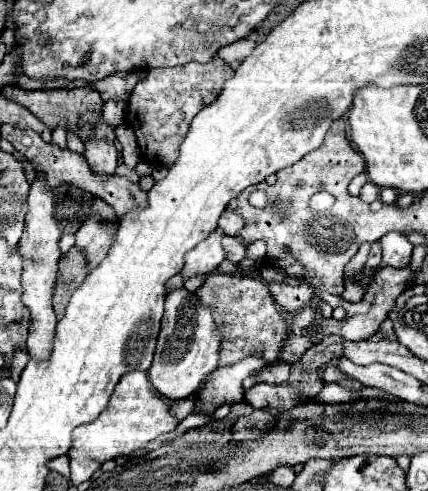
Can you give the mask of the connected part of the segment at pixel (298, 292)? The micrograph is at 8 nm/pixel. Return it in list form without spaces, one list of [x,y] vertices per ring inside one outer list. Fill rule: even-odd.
[[[269,283],[269,291],[271,291],[273,299],[277,299],[277,303],[279,303],[285,311],[297,311],[297,309],[303,307],[303,299],[309,303],[309,299],[313,297],[313,291],[311,291],[309,285],[289,287],[289,285]]]

